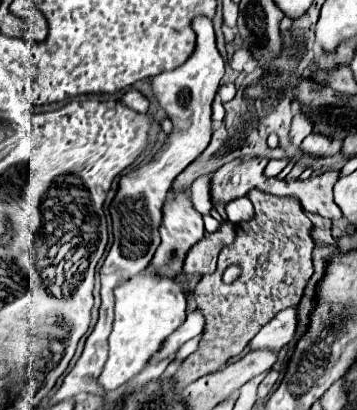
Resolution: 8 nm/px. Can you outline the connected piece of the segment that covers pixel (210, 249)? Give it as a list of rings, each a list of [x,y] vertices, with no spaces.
[[[224,221],[218,231],[204,237],[202,241],[196,243],[196,247],[192,247],[188,251],[186,261],[184,261],[184,273],[198,273],[198,275],[214,273],[220,249],[224,245],[230,245],[234,241],[234,237],[236,237],[234,223]]]

